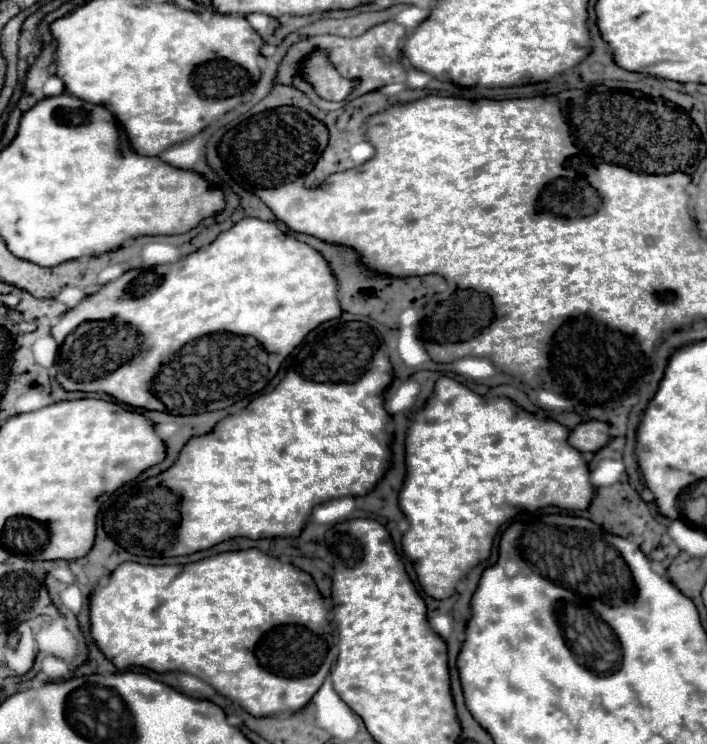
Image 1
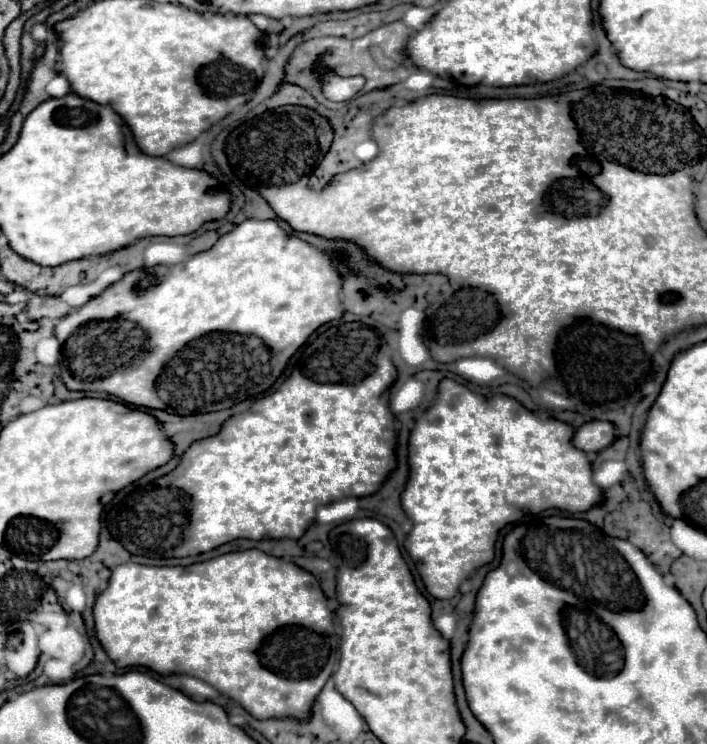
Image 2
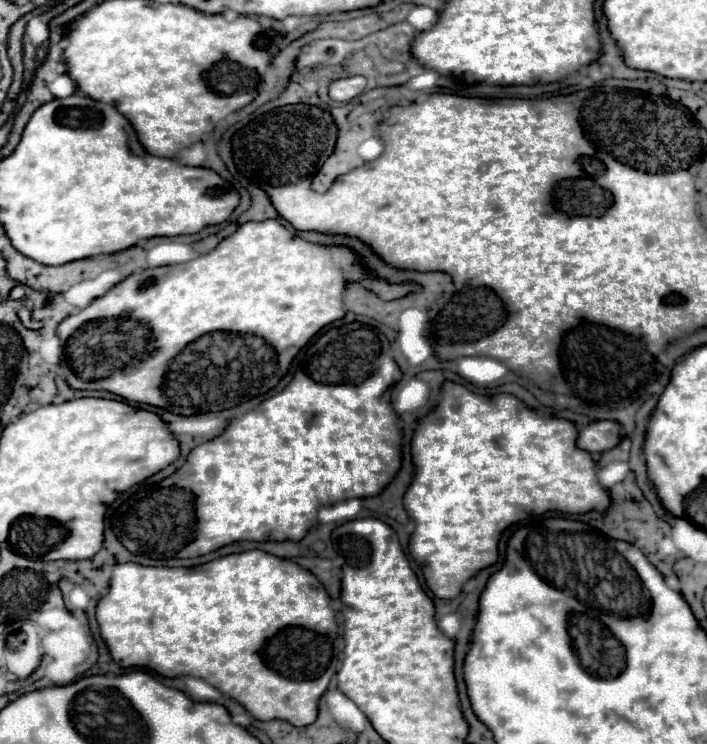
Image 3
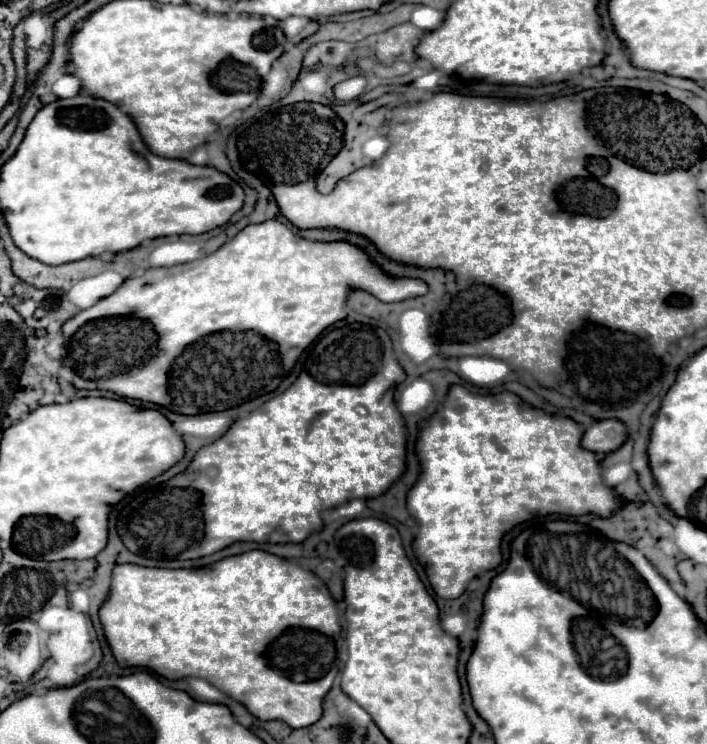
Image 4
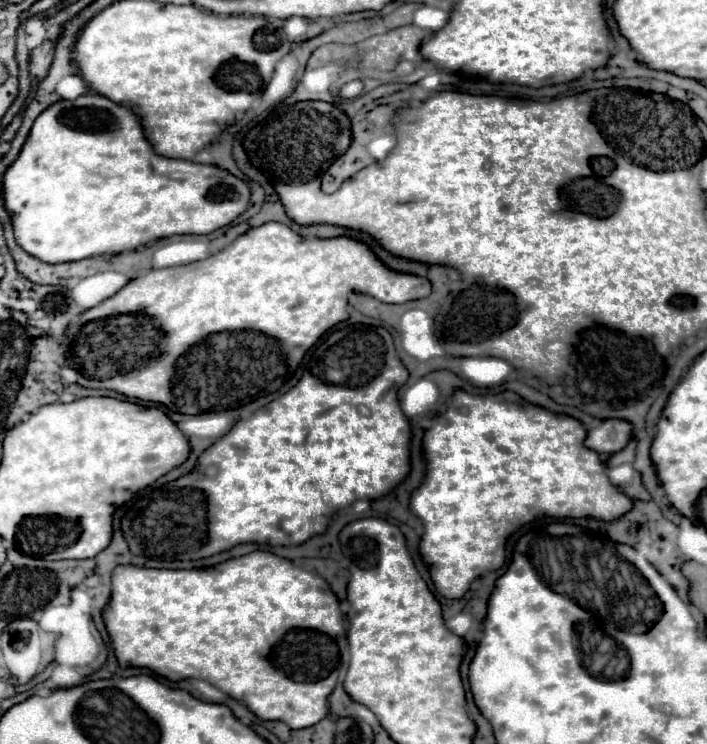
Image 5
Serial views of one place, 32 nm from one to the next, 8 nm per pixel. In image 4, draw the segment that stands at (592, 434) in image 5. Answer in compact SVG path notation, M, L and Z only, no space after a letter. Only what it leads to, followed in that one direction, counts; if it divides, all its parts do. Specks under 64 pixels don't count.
M600 420L584 430L580 446L602 456L620 448L624 440L626 440L626 426L620 420Z

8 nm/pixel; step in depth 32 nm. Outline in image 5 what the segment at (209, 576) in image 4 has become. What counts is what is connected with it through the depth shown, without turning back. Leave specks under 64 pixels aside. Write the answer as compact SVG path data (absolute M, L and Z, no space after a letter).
M254 550L240 558L230 558L222 564L216 564L210 568L200 568L200 570L156 570L156 568L140 568L140 566L132 566L132 564L116 566L112 572L112 596L102 610L102 620L106 624L114 654L122 668L128 668L128 666L148 668L148 670L156 672L158 676L168 678L172 682L178 682L184 678L208 680L212 686L220 688L228 696L244 702L248 706L248 710L254 712L260 720L282 720L290 728L312 726L312 724L320 722L322 718L326 718L326 714L328 714L326 702L328 702L330 692L336 686L336 678L338 678L336 664L340 658L334 636L344 634L338 598L330 590L328 582L322 580L316 572L314 574L306 572L304 568L292 564L286 558L280 558L280 556L264 552L264 550Z

